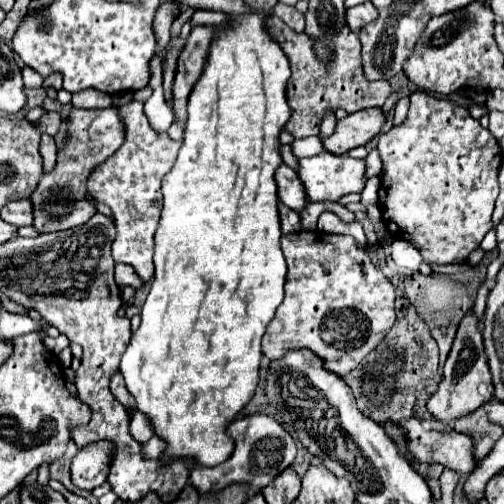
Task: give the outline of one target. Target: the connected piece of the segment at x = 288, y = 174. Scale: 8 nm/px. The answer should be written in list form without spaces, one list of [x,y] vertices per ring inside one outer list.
[[[286,164],[278,168],[278,174],[276,174],[276,182],[278,182],[278,196],[280,196],[280,202],[288,208],[292,208],[294,212],[302,212],[308,204],[306,200],[306,190],[298,178],[298,174],[288,168]]]

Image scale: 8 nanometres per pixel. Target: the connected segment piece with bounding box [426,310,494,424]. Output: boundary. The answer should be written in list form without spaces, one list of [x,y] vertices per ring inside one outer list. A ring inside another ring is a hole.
[[[468,310],[458,324],[456,338],[452,342],[450,354],[444,364],[444,378],[442,384],[438,386],[438,392],[434,392],[428,400],[428,410],[434,414],[434,418],[450,424],[452,420],[466,416],[468,412],[476,410],[482,406],[482,402],[490,400],[494,394],[492,386],[492,374],[488,368],[488,358],[484,352],[484,340],[482,340],[482,330],[480,330],[480,320],[476,318],[474,310]]]

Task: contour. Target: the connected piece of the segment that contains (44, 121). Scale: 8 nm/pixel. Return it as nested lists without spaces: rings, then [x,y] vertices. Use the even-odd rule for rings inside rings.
[[[48,112],[48,114],[44,114],[38,122],[34,122],[36,126],[40,126],[46,134],[50,134],[50,136],[56,136],[58,134],[58,128],[60,128],[60,124],[62,124],[62,116],[58,114],[58,112]]]

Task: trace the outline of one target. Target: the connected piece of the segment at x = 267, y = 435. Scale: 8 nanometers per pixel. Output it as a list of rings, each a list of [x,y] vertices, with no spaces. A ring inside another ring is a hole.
[[[250,414],[244,418],[234,420],[226,434],[234,440],[234,452],[230,458],[218,466],[202,466],[202,464],[192,464],[190,468],[190,482],[206,494],[212,488],[224,488],[230,482],[248,482],[252,494],[268,486],[284,468],[288,468],[296,456],[296,444],[290,438],[290,434],[274,420],[264,414]]]

